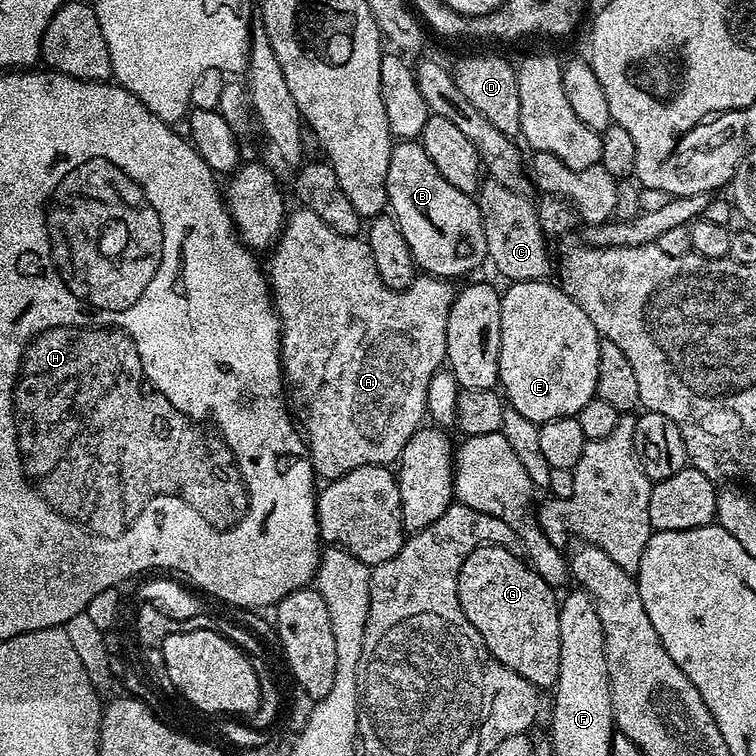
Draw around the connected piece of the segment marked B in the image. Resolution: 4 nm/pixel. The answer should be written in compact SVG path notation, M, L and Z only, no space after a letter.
M419 139L393 143L384 185L390 215L395 218L398 230L402 230L402 238L406 238L406 246L410 246L410 254L421 273L441 278L464 276L488 260L486 236L483 234L483 220L477 201L469 193L458 190L458 186L450 186L450 182L438 174L438 166L430 162L430 154L426 154Z

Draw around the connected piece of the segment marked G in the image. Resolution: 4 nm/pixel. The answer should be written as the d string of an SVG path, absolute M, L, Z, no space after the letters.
M484 544L471 552L466 562L462 562L462 570L458 574L458 602L470 626L474 626L478 634L482 634L482 642L486 642L490 654L494 654L494 658L498 658L502 666L514 670L514 674L522 674L522 678L526 678L526 682L530 682L538 690L551 689L555 685L560 657L560 600L554 589L539 577L532 565L502 546Z

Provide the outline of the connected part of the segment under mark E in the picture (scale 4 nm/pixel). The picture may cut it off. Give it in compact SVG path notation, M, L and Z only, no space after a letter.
M547 279L515 281L509 283L507 287L509 288L503 289L500 298L500 378L498 381L499 387L501 389L504 387L502 392L507 403L523 417L537 425L545 424L546 421L554 418L575 416L582 410L582 406L586 406L586 402L590 402L595 397L598 382L598 354L602 337L594 330L594 322L590 322L590 318L583 312L582 306L578 306L578 302L574 302L574 298L567 296L563 288L555 283L549 282Z

